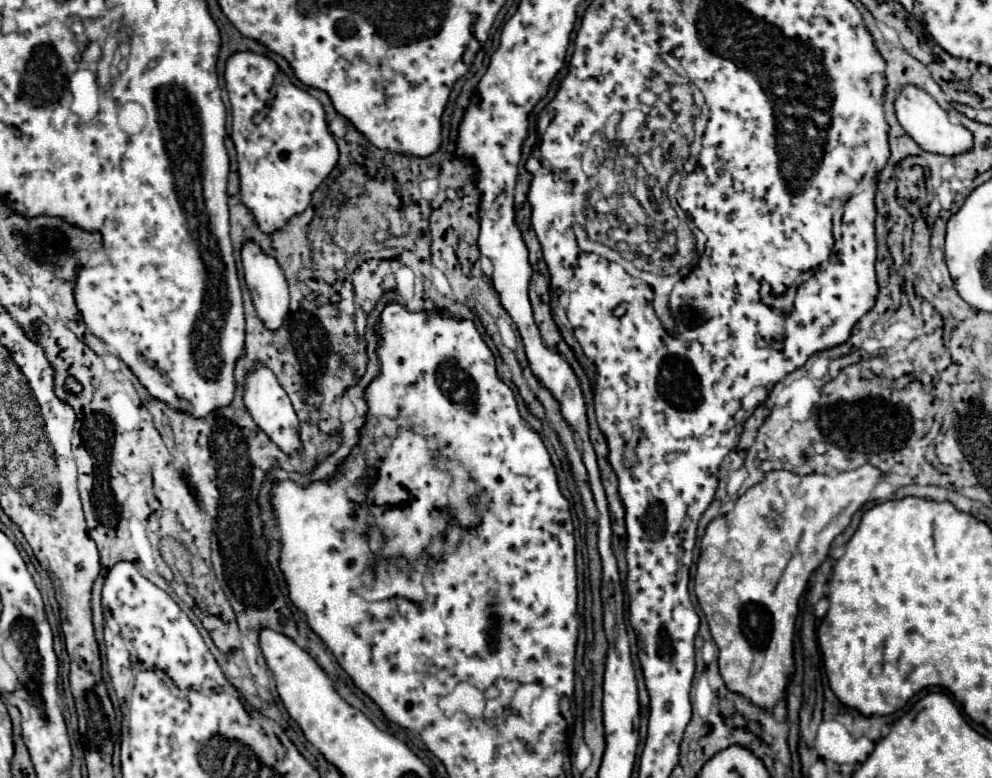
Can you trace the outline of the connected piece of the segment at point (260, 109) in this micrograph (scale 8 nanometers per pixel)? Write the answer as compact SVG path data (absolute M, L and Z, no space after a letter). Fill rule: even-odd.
M236 52L226 64L224 78L232 104L240 200L252 212L256 226L272 234L308 208L312 194L338 162L338 146L328 132L322 104L296 88L274 60L254 52Z

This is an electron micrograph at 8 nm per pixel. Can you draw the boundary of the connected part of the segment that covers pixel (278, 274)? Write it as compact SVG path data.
M246 242L242 248L242 264L244 264L244 278L246 278L246 286L250 290L252 296L252 304L262 320L262 324L270 330L276 332L276 328L282 326L286 314L288 314L288 284L286 284L286 276L282 272L282 268L278 266L278 262L270 256L266 256L258 244L254 242Z

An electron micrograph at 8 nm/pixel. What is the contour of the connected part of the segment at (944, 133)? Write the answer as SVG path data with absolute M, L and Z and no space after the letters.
M906 86L898 98L896 98L896 116L898 122L902 124L902 128L910 134L910 138L926 152L932 154L942 154L942 156L956 156L956 154L964 154L972 150L972 132L968 128L964 128L962 124L952 124L948 120L946 110L942 110L936 100L924 92L922 88L916 86Z

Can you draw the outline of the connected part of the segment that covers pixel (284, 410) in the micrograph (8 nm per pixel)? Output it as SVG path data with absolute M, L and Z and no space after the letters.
M258 364L246 378L246 394L244 394L244 404L248 412L252 414L254 422L258 428L290 458L298 458L302 454L302 442L300 442L300 426L298 426L298 416L290 404L288 394L282 390L278 384L276 376L262 364Z

